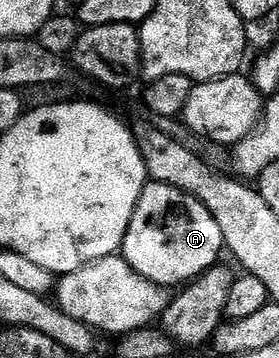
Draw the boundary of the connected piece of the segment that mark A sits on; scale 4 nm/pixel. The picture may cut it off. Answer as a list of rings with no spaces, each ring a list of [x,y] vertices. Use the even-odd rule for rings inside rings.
[[[150,181],[142,190],[125,239],[125,256],[132,268],[164,288],[171,288],[171,285],[179,282],[181,283],[177,285],[186,283],[206,273],[217,264],[215,262],[221,250],[225,248],[223,230],[217,230],[219,227],[215,226],[217,222],[211,220],[215,214],[212,213],[210,205],[206,210],[197,208],[193,203],[193,197],[189,196],[187,210],[179,212],[175,206],[177,191],[178,188],[173,192],[155,192],[155,181]],[[167,208],[175,212],[175,214],[169,214],[169,218],[167,218]],[[147,214],[167,224],[167,232],[169,232],[167,240],[175,242],[173,246],[175,252],[169,252],[171,246],[153,246],[151,250],[147,246],[145,250],[145,216]]]

